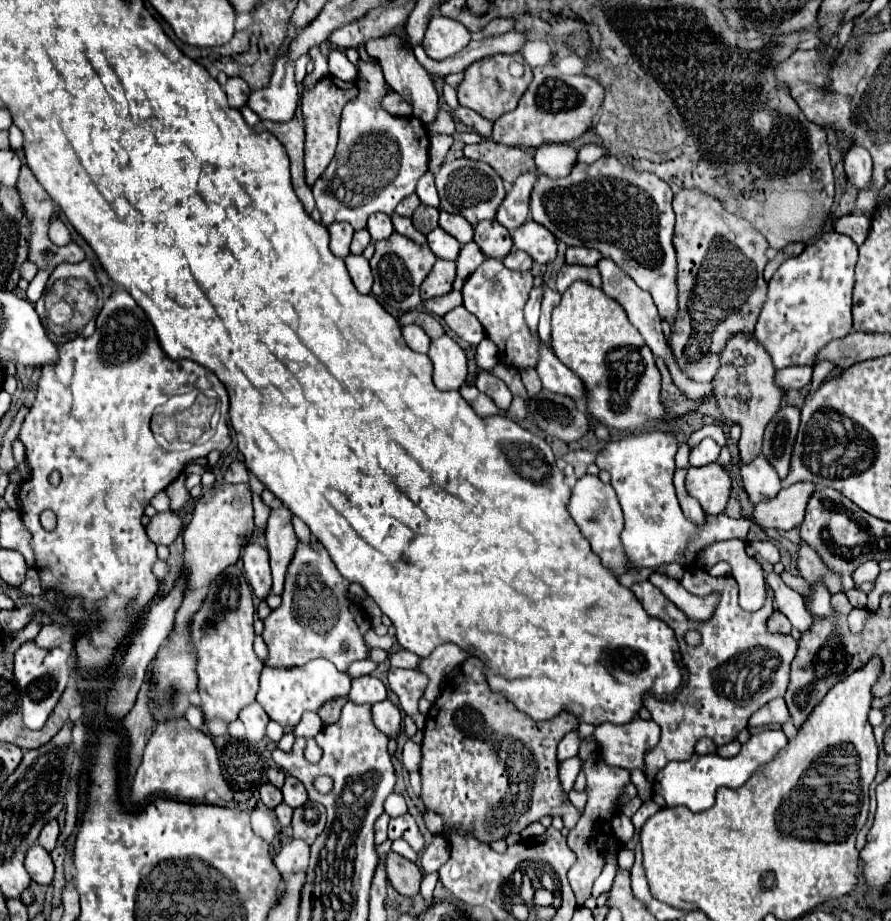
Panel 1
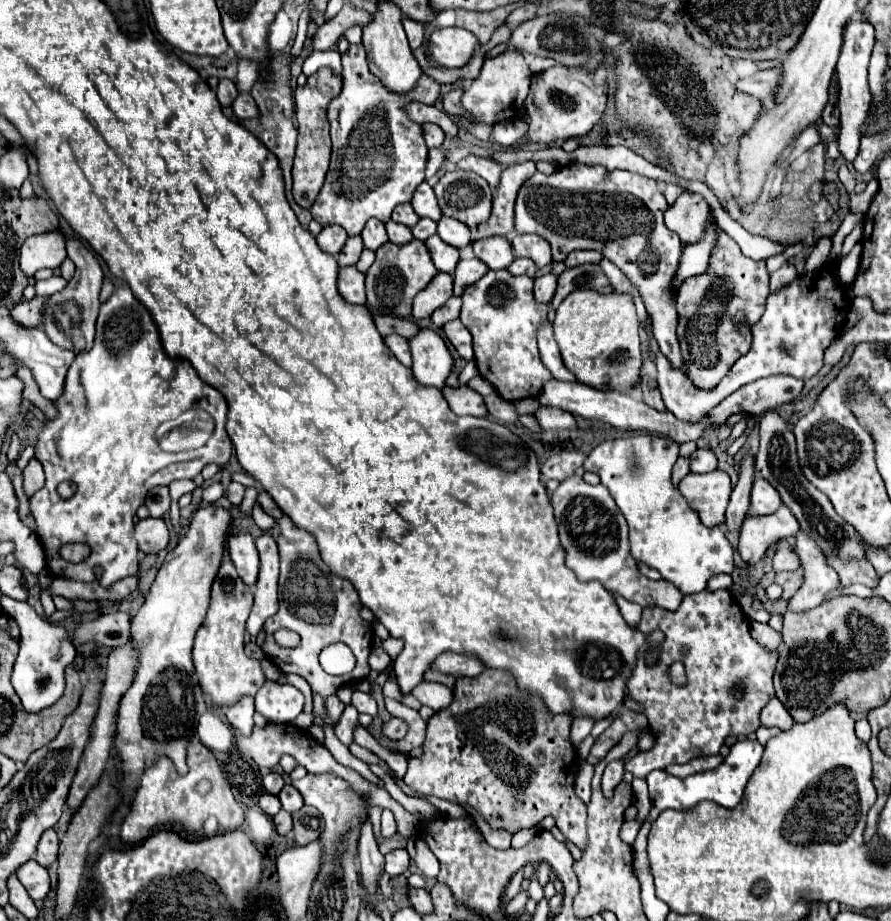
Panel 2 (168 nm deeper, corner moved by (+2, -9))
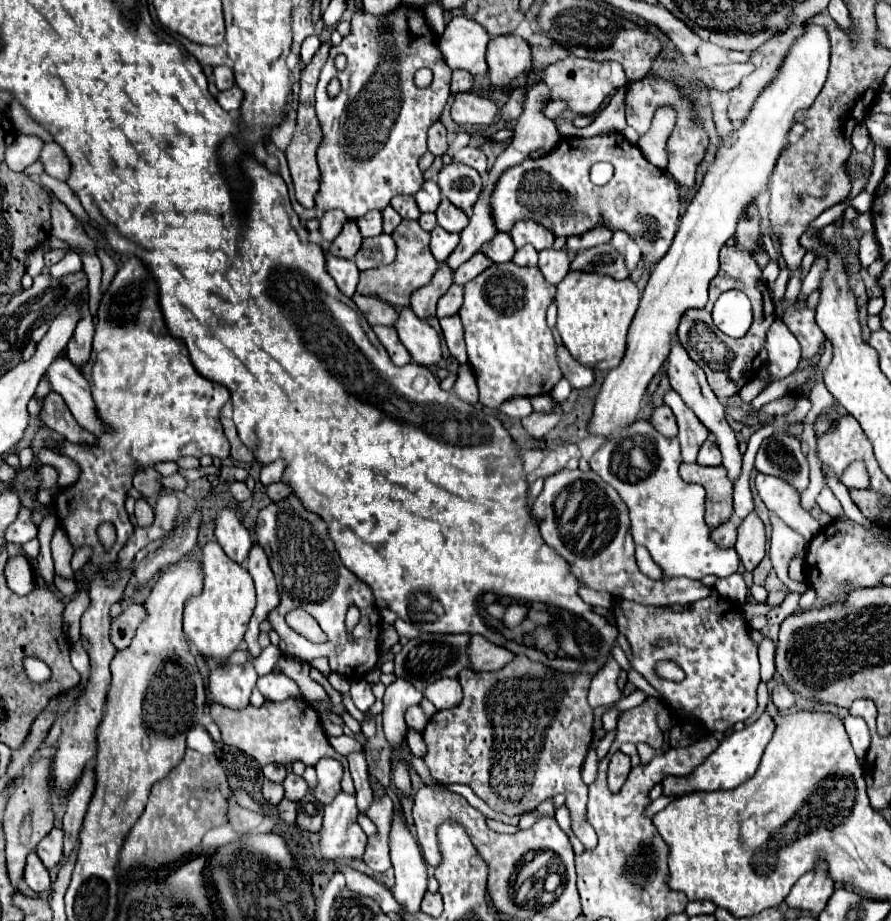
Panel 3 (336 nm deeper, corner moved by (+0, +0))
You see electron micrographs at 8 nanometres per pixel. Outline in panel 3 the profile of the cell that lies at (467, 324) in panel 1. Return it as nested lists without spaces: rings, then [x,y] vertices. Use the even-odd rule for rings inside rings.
[[[458,315],[444,317],[444,319],[440,319],[440,327],[442,327],[442,335],[444,335],[444,341],[448,345],[450,355],[458,363],[468,363],[466,345],[464,345],[464,327],[462,327],[460,317]]]

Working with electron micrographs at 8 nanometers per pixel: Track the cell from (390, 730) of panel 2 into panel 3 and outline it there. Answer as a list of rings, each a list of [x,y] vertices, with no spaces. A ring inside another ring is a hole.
[[[414,705],[414,707],[410,707],[406,711],[406,723],[408,723],[408,727],[412,727],[416,731],[422,731],[426,727],[426,723],[428,723],[428,717],[420,709],[420,705]]]

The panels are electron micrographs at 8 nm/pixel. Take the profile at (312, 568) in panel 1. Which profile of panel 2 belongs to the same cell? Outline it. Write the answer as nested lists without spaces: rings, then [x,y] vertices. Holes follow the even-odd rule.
[[[282,516],[274,526],[272,536],[276,538],[278,550],[280,550],[280,588],[278,588],[280,610],[264,624],[266,640],[262,644],[262,652],[280,668],[280,672],[302,676],[316,694],[326,698],[334,694],[342,684],[356,682],[368,676],[370,672],[368,656],[370,656],[370,644],[374,638],[372,624],[362,620],[358,614],[358,608],[362,604],[354,586],[348,580],[334,576],[328,570],[328,566],[322,562],[318,544],[312,534],[298,528],[288,516]],[[278,628],[288,628],[288,630],[298,632],[302,638],[300,646],[298,648],[278,646],[276,640],[272,638],[272,632]],[[332,642],[348,644],[356,656],[356,668],[346,676],[326,674],[318,662],[322,648],[330,646]]]

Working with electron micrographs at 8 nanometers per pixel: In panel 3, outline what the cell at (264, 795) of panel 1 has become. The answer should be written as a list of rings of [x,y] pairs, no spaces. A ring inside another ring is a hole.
[[[266,781],[264,787],[262,787],[262,795],[264,795],[264,799],[266,799],[268,803],[278,805],[278,803],[282,801],[282,797],[284,797],[284,787],[282,787],[282,785],[276,785],[276,783],[272,783],[272,781]]]

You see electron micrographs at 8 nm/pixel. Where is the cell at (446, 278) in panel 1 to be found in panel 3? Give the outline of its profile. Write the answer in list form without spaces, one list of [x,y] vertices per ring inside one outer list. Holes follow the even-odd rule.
[[[442,265],[428,285],[424,285],[424,287],[416,289],[416,293],[412,293],[410,307],[414,309],[414,313],[420,319],[434,317],[436,315],[436,303],[448,291],[450,285],[452,285],[452,271],[446,265]]]

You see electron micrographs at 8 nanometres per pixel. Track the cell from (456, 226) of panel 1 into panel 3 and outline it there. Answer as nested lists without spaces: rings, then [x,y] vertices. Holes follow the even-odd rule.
[[[446,199],[440,201],[438,209],[436,209],[436,217],[438,217],[438,225],[450,233],[460,233],[466,225],[468,225],[468,217],[464,211],[456,209],[452,203],[448,203]]]

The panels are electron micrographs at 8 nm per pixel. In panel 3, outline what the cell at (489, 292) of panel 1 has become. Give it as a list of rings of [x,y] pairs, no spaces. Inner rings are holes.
[[[494,263],[476,279],[464,285],[464,305],[458,311],[464,323],[464,343],[468,351],[468,363],[474,371],[480,403],[498,409],[512,397],[548,395],[552,387],[562,379],[562,371],[556,361],[556,343],[550,327],[546,325],[546,309],[554,301],[556,287],[548,285],[538,267],[518,267],[516,263]]]

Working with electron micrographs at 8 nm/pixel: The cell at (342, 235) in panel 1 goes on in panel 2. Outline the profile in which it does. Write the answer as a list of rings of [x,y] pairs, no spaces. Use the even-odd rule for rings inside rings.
[[[326,226],[318,236],[316,236],[316,240],[318,240],[318,246],[326,252],[326,254],[330,254],[330,256],[338,256],[340,252],[342,252],[342,246],[346,244],[346,240],[348,240],[348,234],[346,234],[346,230],[342,230],[342,226]]]

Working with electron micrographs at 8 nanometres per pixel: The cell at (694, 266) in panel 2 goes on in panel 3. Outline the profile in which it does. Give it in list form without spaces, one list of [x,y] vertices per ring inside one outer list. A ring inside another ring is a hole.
[[[808,25],[806,33],[790,47],[782,67],[778,69],[776,79],[762,91],[762,95],[758,97],[754,109],[750,111],[746,123],[742,129],[738,129],[714,155],[712,165],[708,167],[708,171],[704,173],[704,181],[698,189],[698,193],[694,195],[694,199],[690,201],[674,243],[670,245],[668,253],[664,259],[660,259],[656,263],[656,267],[652,269],[650,281],[644,289],[640,307],[636,311],[636,317],[628,329],[628,341],[626,341],[626,353],[624,359],[620,361],[618,367],[610,369],[600,393],[596,395],[594,401],[594,413],[592,419],[588,423],[588,431],[592,435],[602,437],[604,441],[608,441],[608,437],[612,437],[618,429],[630,425],[636,421],[640,407],[642,407],[642,397],[646,393],[648,383],[652,381],[652,377],[660,371],[662,363],[668,359],[668,349],[676,337],[676,329],[678,329],[678,321],[680,317],[688,311],[688,309],[702,309],[708,303],[708,283],[710,279],[718,273],[718,251],[722,249],[722,245],[734,235],[736,231],[736,221],[740,219],[740,215],[744,213],[744,209],[760,195],[768,191],[768,179],[772,175],[772,169],[776,165],[776,159],[780,155],[780,151],[784,149],[784,145],[788,143],[788,131],[794,125],[794,115],[802,109],[808,109],[814,99],[818,97],[818,93],[824,87],[826,81],[826,73],[828,73],[828,65],[830,65],[830,39],[824,27],[818,25]]]

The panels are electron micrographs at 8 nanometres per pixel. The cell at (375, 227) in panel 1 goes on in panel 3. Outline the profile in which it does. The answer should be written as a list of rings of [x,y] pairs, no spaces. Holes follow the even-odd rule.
[[[380,211],[366,213],[364,217],[356,219],[356,225],[358,225],[362,237],[376,237],[382,233],[382,213]]]

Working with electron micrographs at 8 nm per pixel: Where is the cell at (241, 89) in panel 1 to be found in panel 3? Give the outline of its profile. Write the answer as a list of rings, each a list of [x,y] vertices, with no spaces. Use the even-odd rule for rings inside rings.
[[[218,65],[214,67],[214,83],[220,91],[226,91],[230,87],[234,87],[234,73],[228,65]]]

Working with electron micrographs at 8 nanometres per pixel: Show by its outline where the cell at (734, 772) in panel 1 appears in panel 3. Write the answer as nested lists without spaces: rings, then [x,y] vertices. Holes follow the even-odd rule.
[[[764,713],[756,723],[724,737],[718,745],[718,749],[700,765],[694,769],[694,773],[690,777],[666,777],[664,783],[664,795],[672,795],[672,793],[690,793],[690,791],[720,791],[720,789],[734,789],[740,783],[748,781],[762,759],[762,753],[768,745],[768,741],[772,739],[774,733],[774,721],[768,713]]]

